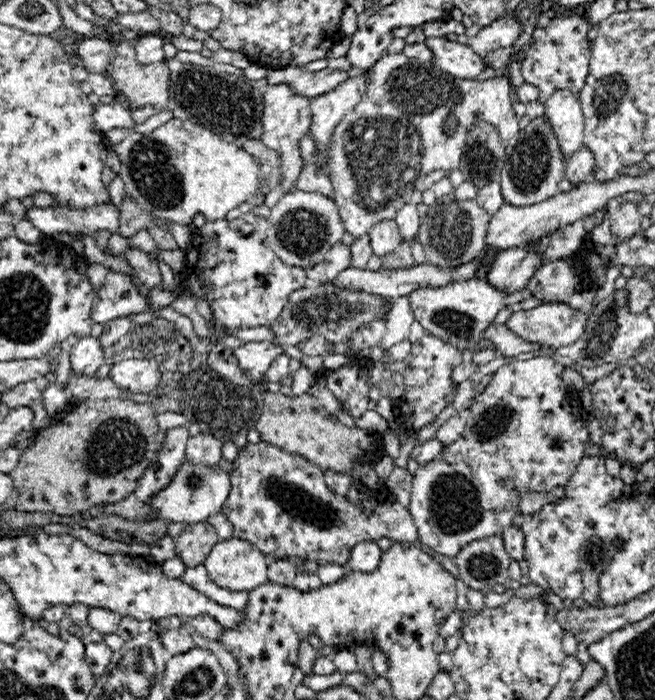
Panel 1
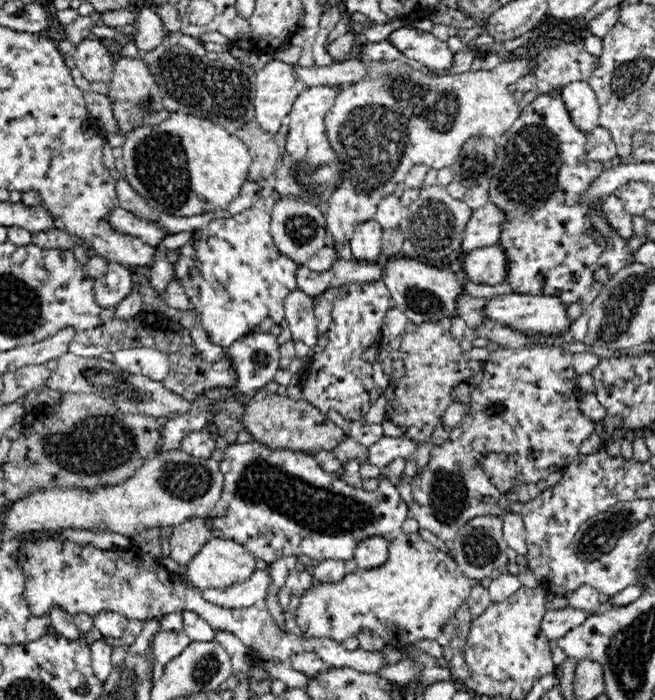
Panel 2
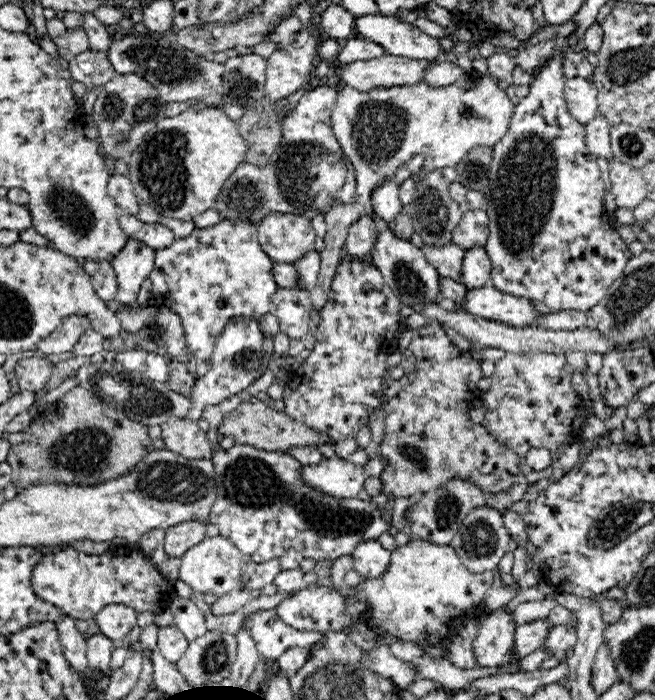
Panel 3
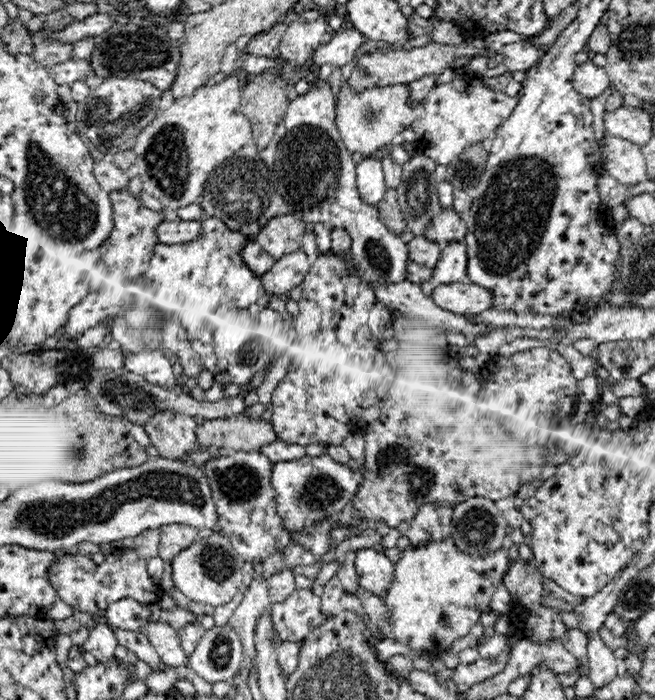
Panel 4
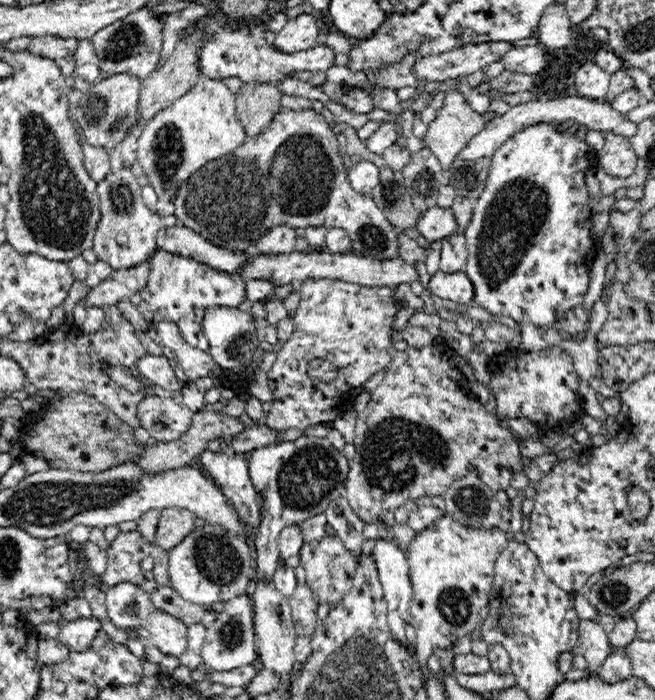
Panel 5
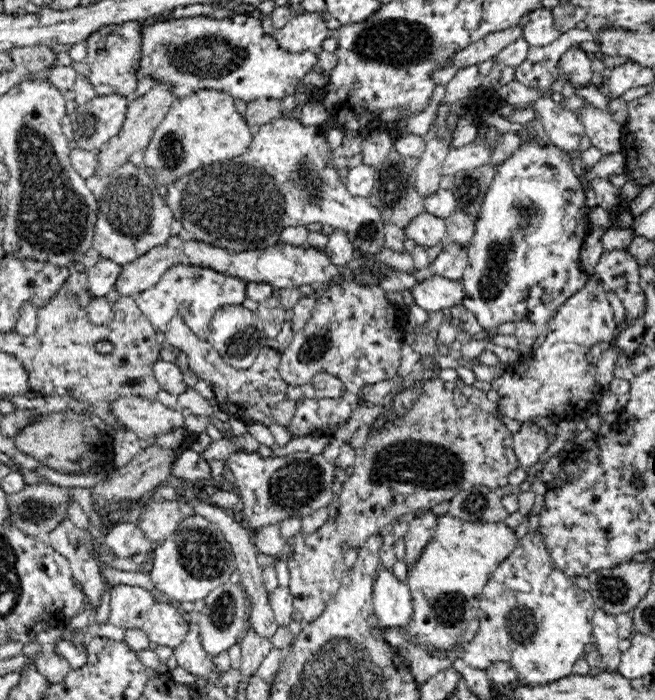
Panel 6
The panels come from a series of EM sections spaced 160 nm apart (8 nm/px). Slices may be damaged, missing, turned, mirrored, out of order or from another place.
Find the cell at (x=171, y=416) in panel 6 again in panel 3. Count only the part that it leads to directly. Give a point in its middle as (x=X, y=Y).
(x=184, y=436)

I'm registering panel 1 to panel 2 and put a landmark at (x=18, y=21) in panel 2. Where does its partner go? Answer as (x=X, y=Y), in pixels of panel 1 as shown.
(x=15, y=15)

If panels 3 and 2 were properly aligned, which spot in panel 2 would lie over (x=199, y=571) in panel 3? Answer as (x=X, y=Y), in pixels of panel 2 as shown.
(x=198, y=571)

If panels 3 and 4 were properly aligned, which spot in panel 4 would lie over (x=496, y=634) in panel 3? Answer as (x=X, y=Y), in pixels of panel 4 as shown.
(x=494, y=639)

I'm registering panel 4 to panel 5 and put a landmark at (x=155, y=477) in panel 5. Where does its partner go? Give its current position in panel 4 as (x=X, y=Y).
(x=147, y=485)

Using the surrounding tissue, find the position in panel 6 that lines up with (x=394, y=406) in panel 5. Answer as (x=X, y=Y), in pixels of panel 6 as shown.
(x=401, y=426)

